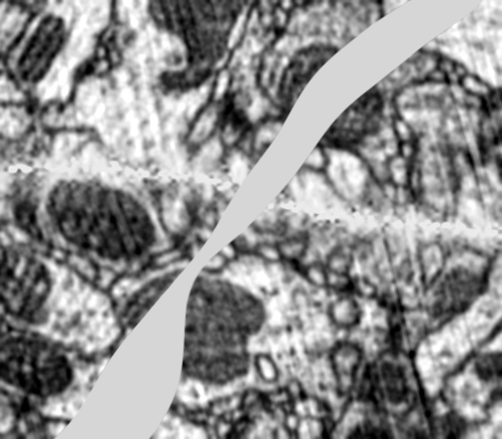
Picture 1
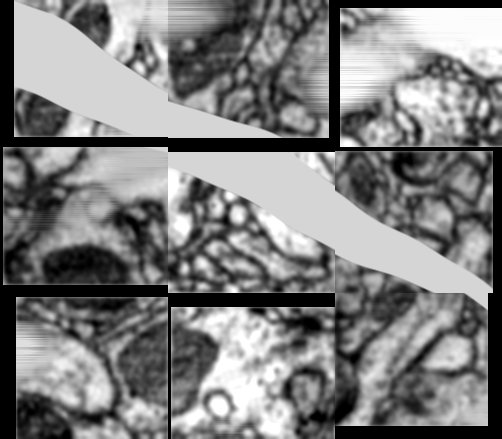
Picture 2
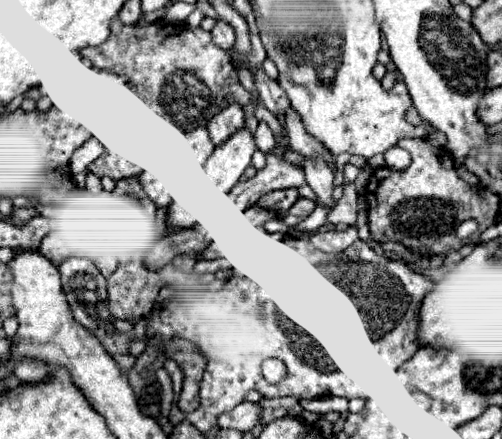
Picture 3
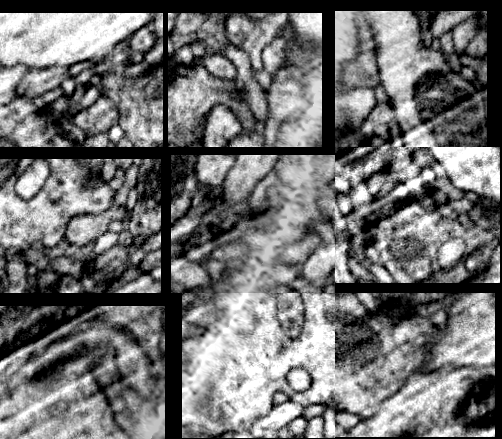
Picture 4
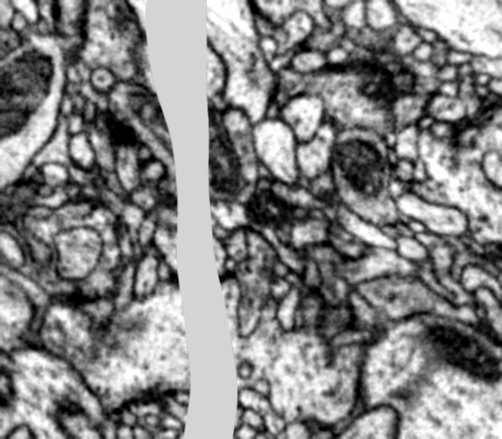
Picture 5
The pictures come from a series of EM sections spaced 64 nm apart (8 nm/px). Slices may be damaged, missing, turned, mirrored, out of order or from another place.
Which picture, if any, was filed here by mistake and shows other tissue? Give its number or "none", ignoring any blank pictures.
none

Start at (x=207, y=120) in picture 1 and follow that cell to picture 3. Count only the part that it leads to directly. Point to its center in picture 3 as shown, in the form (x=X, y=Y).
(x=271, y=97)

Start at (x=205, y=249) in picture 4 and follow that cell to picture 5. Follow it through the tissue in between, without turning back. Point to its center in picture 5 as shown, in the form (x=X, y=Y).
(x=348, y=246)

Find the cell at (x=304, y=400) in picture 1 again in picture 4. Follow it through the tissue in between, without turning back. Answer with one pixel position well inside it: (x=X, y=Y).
(x=266, y=429)

